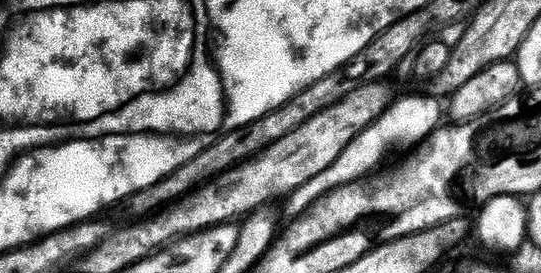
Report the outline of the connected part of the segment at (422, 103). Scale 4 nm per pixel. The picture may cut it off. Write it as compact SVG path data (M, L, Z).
M428 96L405 98L402 102L401 99L394 101L389 111L383 116L379 116L379 120L375 120L375 124L371 124L363 132L359 132L359 136L355 136L355 140L351 140L351 144L347 144L343 156L339 156L339 160L335 160L335 164L331 164L331 168L319 172L319 176L315 176L315 180L307 180L307 184L303 184L297 191L289 195L284 203L286 212L293 214L289 216L300 216L306 210L310 210L324 194L330 194L332 190L338 190L341 186L357 184L368 179L374 173L372 170L396 146L403 145L408 138L428 139L429 135L439 126L433 106L435 106L434 99Z

